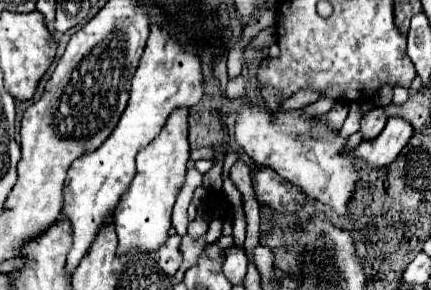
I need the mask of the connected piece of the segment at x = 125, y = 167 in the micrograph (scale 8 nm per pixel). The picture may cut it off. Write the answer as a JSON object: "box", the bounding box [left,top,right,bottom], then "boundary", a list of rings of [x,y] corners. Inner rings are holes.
{"box":[62,27,204,273],"boundary":[[[152,27],[144,55],[134,73],[128,105],[112,131],[112,135],[92,153],[78,157],[70,169],[64,183],[64,207],[62,219],[70,223],[74,245],[68,253],[66,273],[74,273],[82,257],[88,253],[92,241],[98,237],[100,229],[110,221],[114,209],[118,207],[122,195],[128,191],[134,177],[134,159],[158,133],[162,131],[166,119],[174,109],[192,107],[204,95],[200,59],[194,53],[180,49],[180,45],[168,37],[160,27]]]}

